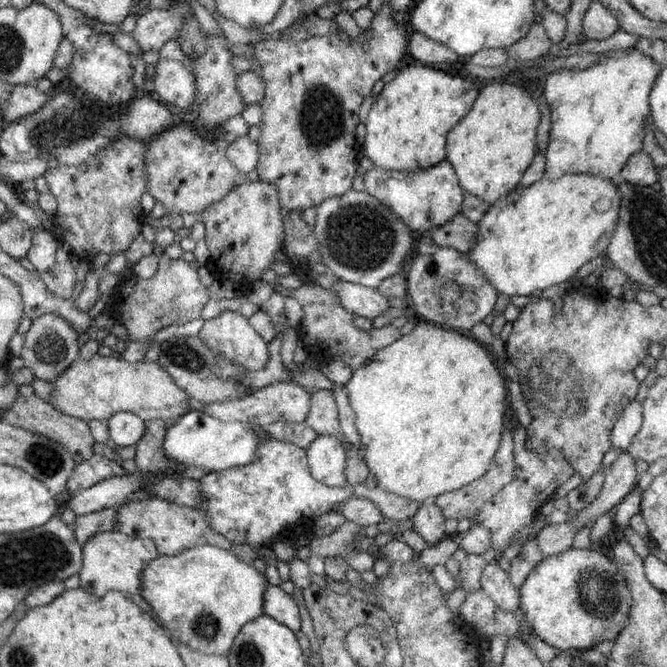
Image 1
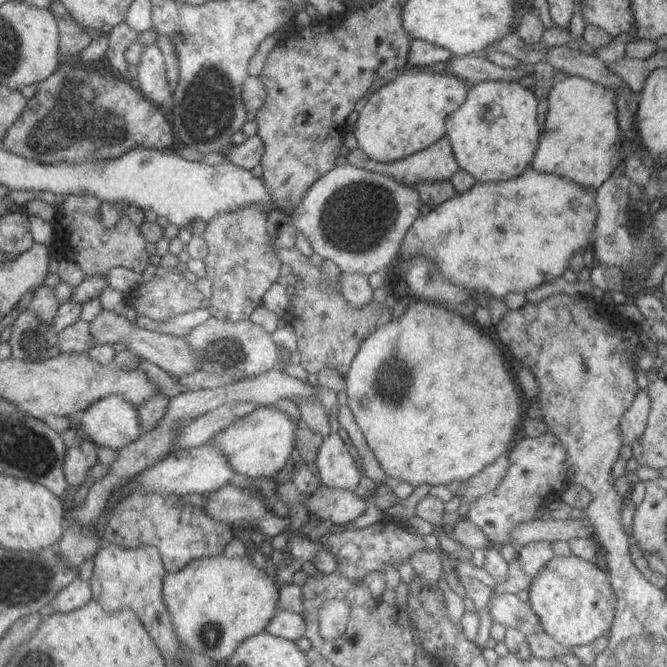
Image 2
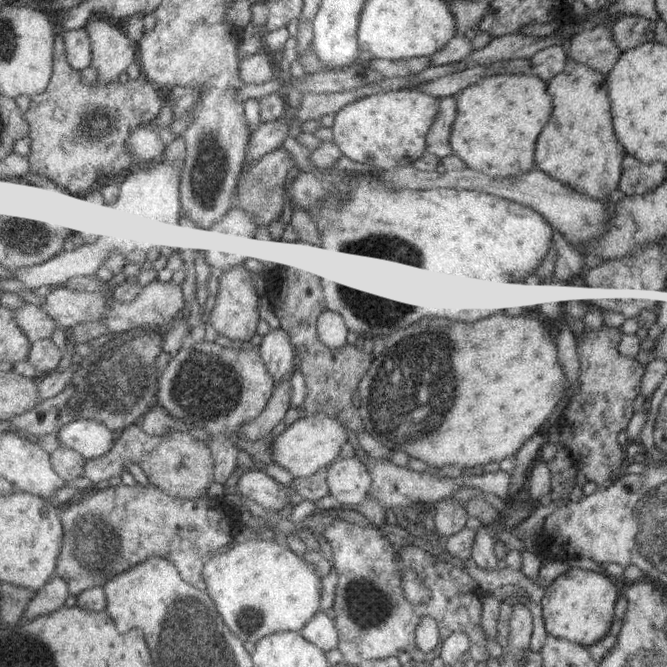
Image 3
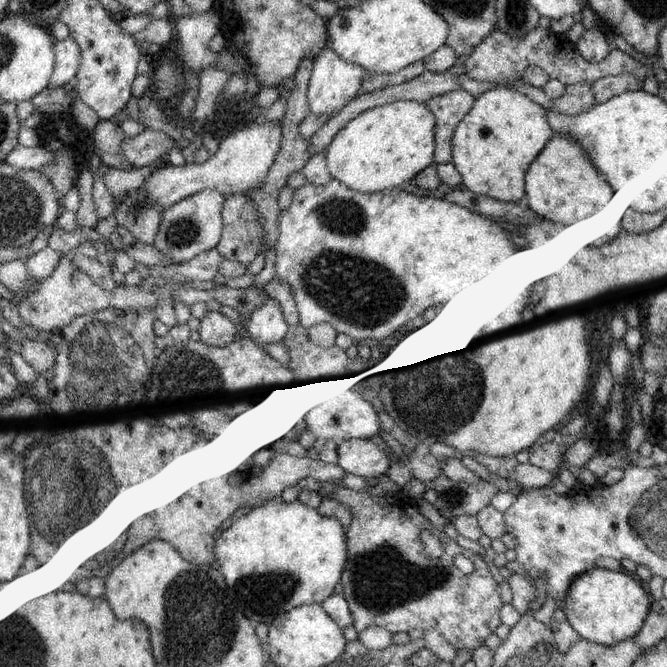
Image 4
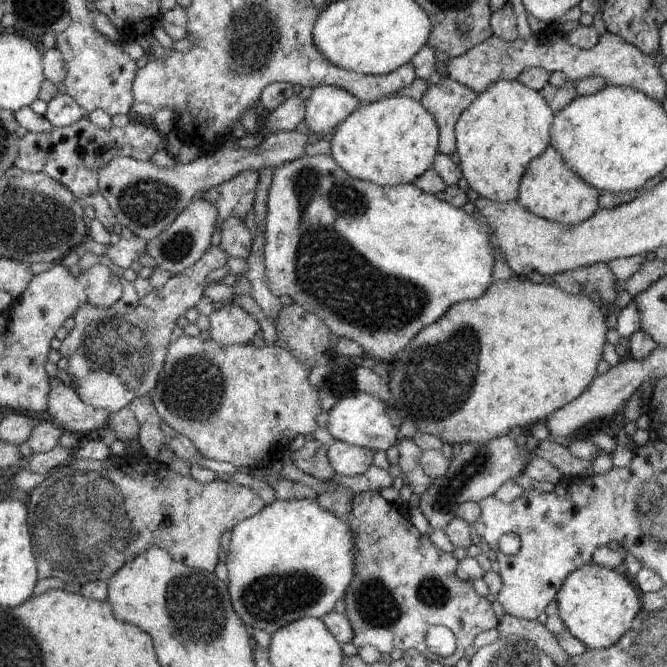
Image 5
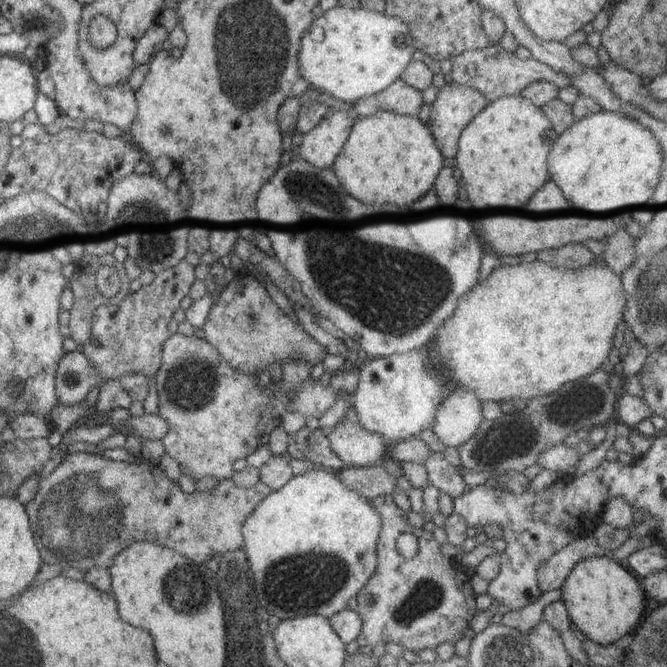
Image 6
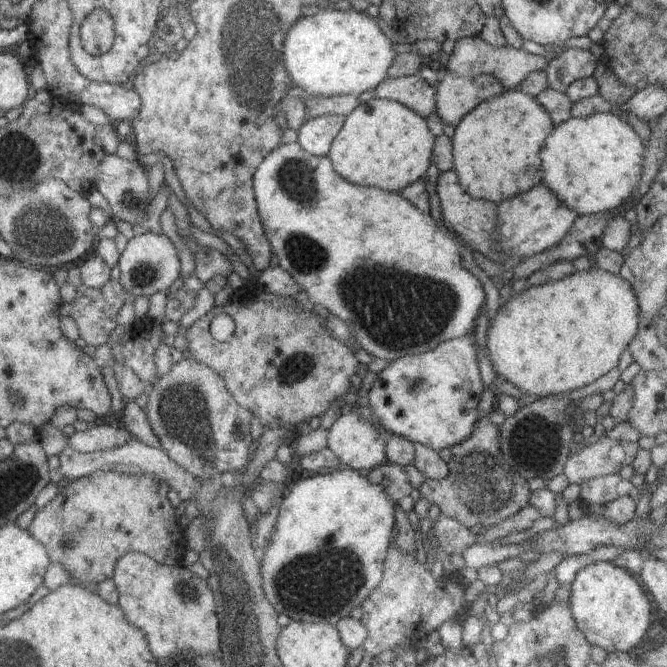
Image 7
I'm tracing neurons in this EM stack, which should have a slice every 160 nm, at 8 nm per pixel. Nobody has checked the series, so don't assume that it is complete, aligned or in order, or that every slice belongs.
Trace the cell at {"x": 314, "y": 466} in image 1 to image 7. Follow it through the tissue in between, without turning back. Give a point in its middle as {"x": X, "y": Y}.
{"x": 358, "y": 443}

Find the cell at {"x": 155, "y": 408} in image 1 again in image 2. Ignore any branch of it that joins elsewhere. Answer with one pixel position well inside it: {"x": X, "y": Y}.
{"x": 63, "y": 385}

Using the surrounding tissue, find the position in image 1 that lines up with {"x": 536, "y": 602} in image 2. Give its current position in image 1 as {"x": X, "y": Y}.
{"x": 534, "y": 605}

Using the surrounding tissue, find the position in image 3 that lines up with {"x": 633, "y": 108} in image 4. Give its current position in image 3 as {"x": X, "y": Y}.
{"x": 638, "y": 63}

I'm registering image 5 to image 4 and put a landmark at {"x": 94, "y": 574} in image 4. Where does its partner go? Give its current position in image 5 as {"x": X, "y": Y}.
{"x": 91, "y": 574}

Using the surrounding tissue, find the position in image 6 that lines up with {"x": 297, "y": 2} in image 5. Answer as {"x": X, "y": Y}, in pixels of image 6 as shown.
{"x": 298, "y": 8}

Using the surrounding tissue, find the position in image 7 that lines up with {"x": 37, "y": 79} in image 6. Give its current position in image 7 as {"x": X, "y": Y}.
{"x": 36, "y": 67}

